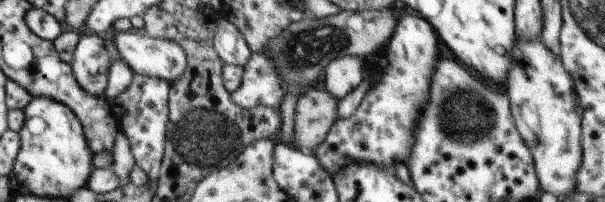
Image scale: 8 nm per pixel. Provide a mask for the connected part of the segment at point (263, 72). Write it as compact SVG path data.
M269 52L252 53L244 67L242 84L230 93L230 98L242 108L263 106L279 110L286 98L286 88L282 88L282 76L274 68Z

